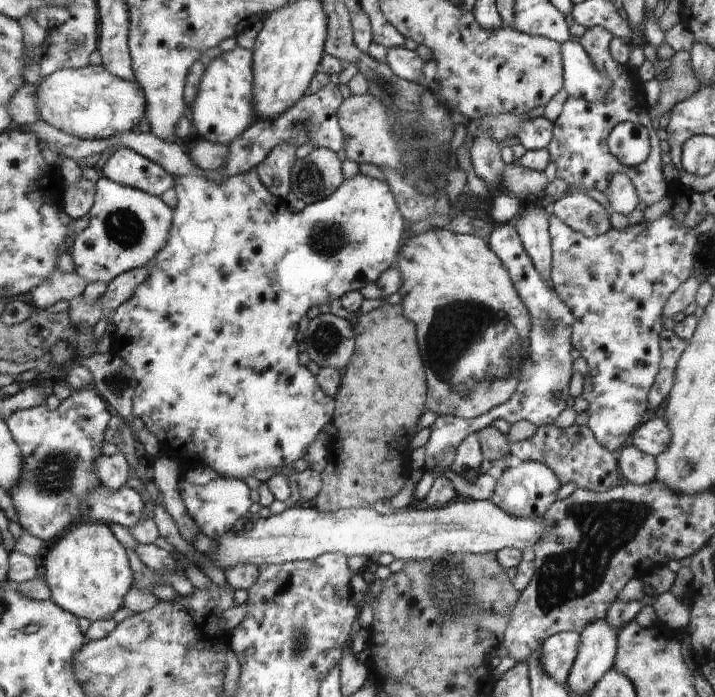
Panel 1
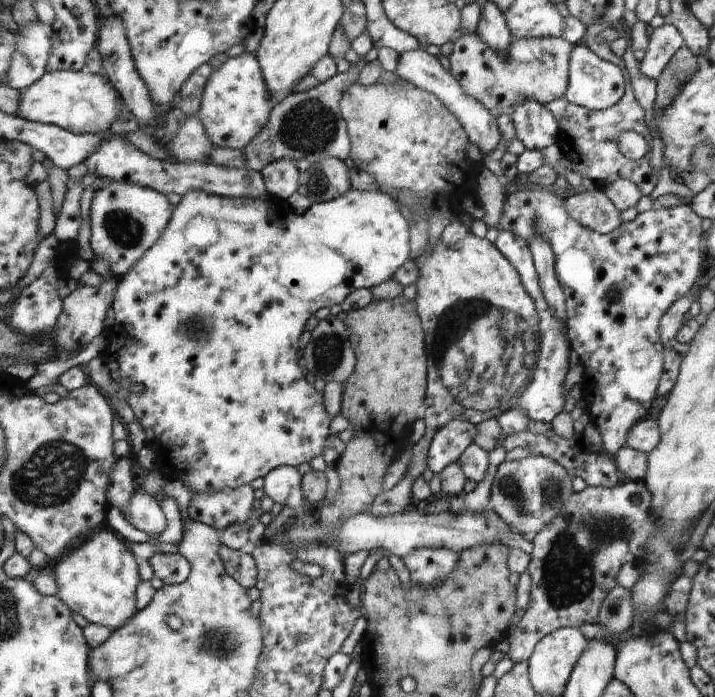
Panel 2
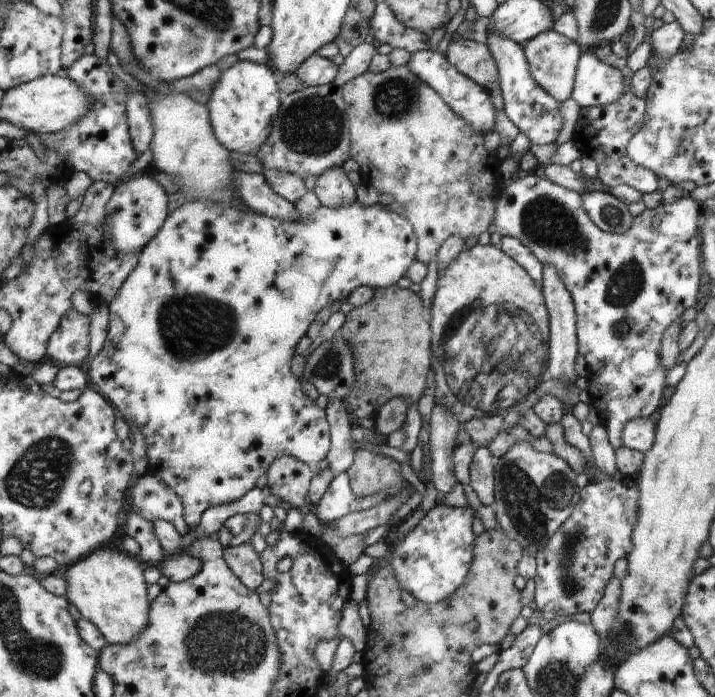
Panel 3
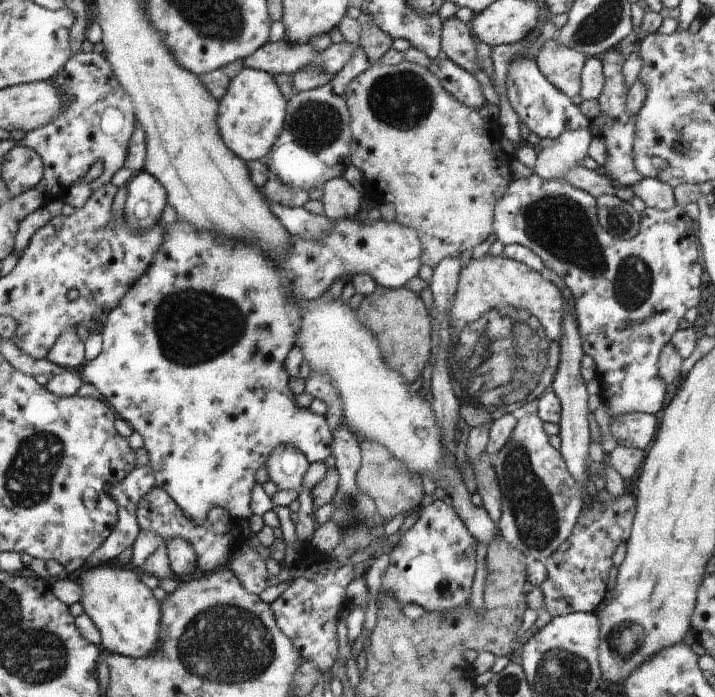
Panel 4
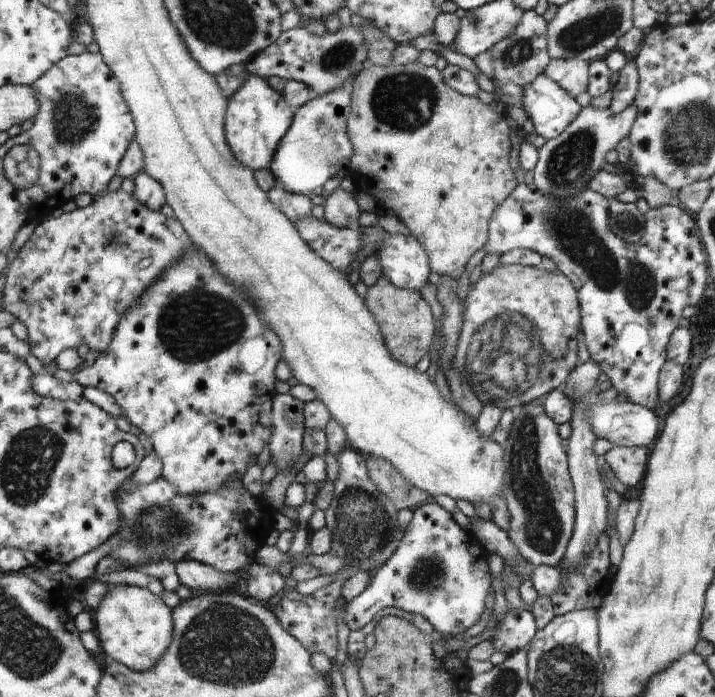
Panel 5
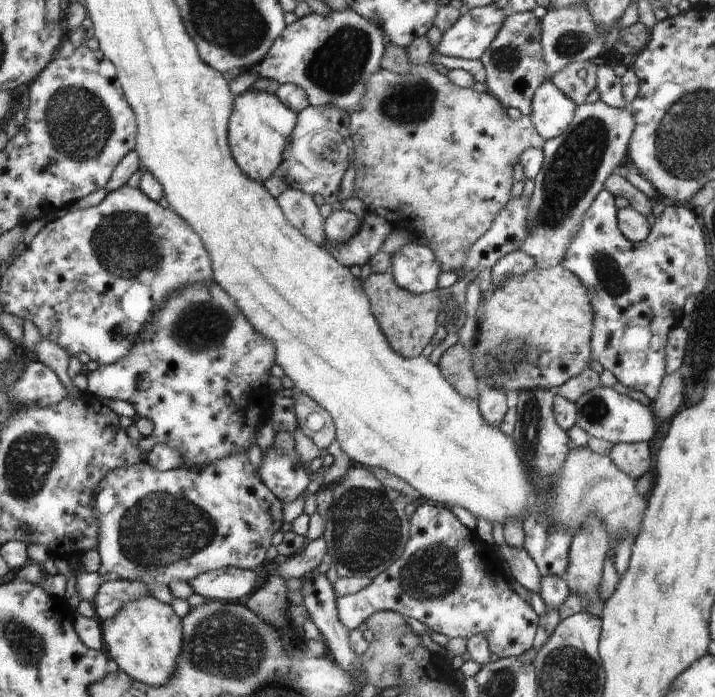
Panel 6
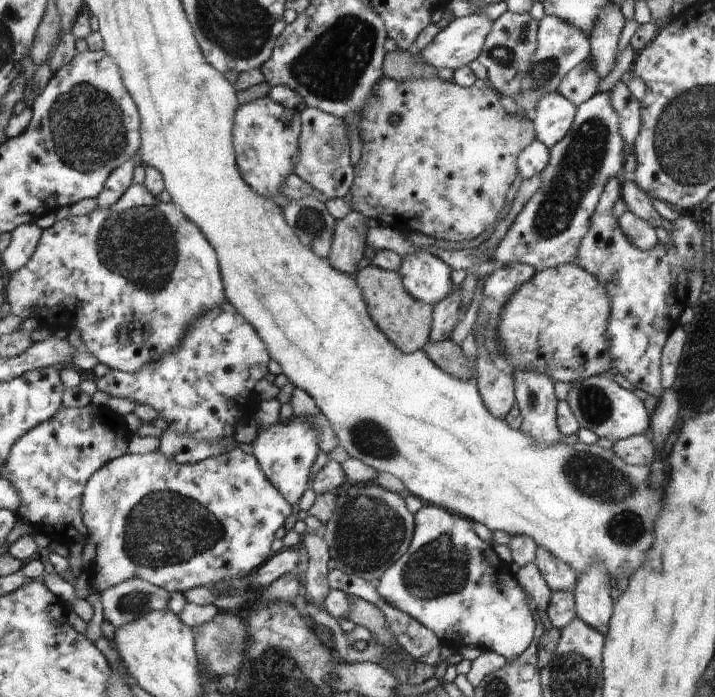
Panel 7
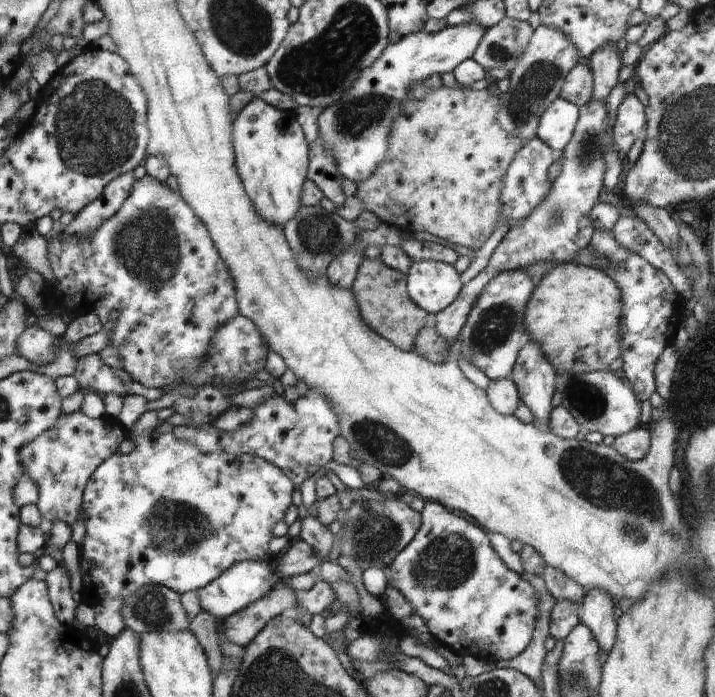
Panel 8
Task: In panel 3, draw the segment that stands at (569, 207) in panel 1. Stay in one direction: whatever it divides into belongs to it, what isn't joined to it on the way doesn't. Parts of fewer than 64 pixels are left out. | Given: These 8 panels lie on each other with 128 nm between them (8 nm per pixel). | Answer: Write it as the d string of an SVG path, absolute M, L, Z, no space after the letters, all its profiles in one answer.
M585 192L582 196L586 214L603 232L624 234L632 228L634 216L622 200L606 192Z

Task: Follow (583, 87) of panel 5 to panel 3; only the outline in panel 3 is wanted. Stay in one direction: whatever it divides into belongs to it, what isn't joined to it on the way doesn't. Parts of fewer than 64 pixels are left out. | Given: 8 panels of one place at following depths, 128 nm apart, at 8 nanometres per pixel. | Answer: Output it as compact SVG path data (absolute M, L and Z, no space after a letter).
M546 30L537 38L532 38L524 46L524 56L530 64L532 75L535 76L536 82L552 94L560 103L569 100L575 87L575 76L577 66L582 54L582 48L574 41L557 34L554 30Z

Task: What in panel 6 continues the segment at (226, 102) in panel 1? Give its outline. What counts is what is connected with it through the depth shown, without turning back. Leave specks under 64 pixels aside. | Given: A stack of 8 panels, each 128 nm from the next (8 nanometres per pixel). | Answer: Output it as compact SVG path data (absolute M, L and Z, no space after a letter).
M250 89L235 96L235 110L230 122L230 148L235 162L247 178L266 182L279 171L284 148L298 122L298 113L275 94Z

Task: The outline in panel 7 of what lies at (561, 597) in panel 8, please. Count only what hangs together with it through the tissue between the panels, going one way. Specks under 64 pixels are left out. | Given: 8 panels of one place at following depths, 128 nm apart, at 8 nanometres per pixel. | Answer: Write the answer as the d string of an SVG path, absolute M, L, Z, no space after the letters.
M537 548L535 566L552 592L573 591L579 584L579 578L572 570L572 566L566 566L562 560L544 548Z

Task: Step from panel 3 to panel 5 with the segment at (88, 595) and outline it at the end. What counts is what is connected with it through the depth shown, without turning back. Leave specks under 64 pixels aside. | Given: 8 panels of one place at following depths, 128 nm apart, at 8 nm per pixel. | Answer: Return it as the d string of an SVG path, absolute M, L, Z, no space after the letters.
M110 585L98 610L93 613L100 653L105 653L108 658L124 664L130 670L139 672L152 670L174 638L171 608L150 590L138 586Z

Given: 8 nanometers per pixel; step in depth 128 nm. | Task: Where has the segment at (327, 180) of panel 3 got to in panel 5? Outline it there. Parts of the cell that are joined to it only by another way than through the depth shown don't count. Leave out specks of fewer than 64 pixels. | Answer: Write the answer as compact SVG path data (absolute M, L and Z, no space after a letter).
M336 188L335 192L326 198L324 220L336 228L351 228L358 225L361 214L355 196Z

